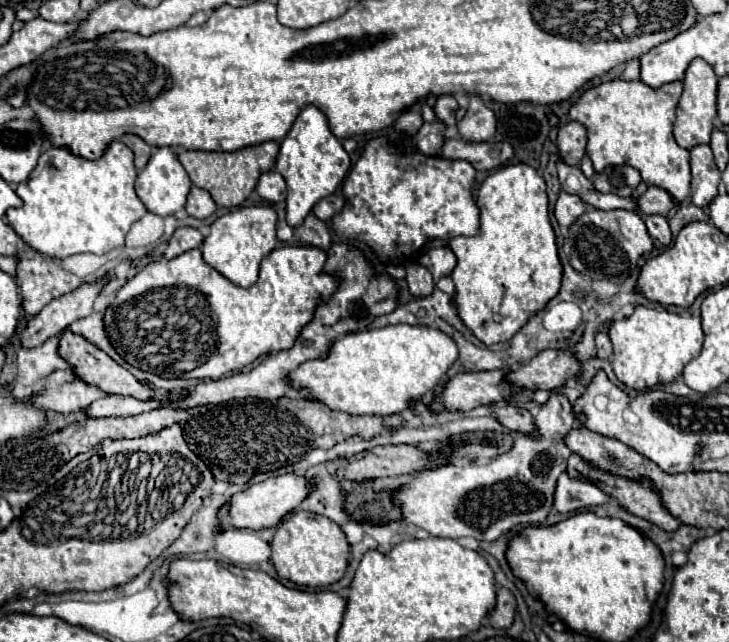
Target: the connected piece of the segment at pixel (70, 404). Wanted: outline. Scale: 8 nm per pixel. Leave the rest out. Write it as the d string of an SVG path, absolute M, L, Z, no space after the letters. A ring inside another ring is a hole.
M56 370L48 376L46 384L40 390L36 390L34 406L52 412L70 414L70 412L82 412L94 400L106 396L108 394L104 394L100 388L80 380L74 370Z

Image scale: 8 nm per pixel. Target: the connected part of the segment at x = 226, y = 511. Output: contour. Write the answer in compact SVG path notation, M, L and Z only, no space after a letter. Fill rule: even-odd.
M284 474L276 476L258 484L252 484L248 490L232 496L232 500L220 510L218 520L220 524L234 526L234 528L252 528L252 530L262 530L262 528L272 528L276 526L288 512L292 512L310 492L314 490L312 480L306 476L296 476L296 474Z

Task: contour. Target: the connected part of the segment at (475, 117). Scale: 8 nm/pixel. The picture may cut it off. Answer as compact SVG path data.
M472 96L466 116L456 126L466 142L488 142L496 134L496 116L480 96Z

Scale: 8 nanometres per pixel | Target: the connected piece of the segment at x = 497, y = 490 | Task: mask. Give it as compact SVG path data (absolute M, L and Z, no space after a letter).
M552 394L552 396L548 398L548 402L542 406L540 414L534 418L534 434L522 434L522 436L514 442L514 446L510 448L510 452L506 452L506 454L502 454L502 456L498 456L498 458L494 458L494 460L488 460L488 462L468 462L466 466L462 466L462 464L450 464L450 466L440 466L440 468L416 472L412 478L408 478L406 484L402 484L400 488L392 490L392 500L394 500L396 504L402 504L402 508L404 508L404 520L402 520L402 522L416 524L416 526L424 528L426 532L430 532L432 536L440 536L440 538L466 538L466 536L472 536L472 538L476 538L476 540L488 540L488 542L498 540L500 536L508 534L508 532L514 530L516 526L528 526L528 524L530 524L530 526L540 526L540 524L554 512L552 502L554 502L556 478L566 472L566 462L568 462L568 458L570 458L570 454L572 454L572 450L568 450L564 438L566 438L568 430L574 428L574 420L576 420L576 414L574 414L568 398L562 396L562 394Z

